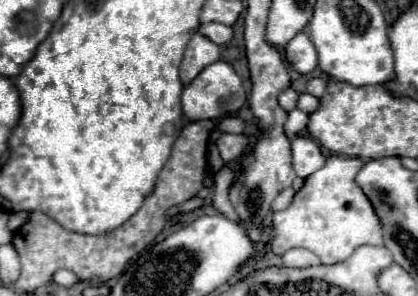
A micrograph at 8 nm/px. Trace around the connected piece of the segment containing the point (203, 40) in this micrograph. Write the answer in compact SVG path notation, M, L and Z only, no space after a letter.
M195 33L185 49L185 57L179 67L179 77L183 85L191 83L207 65L219 61L219 45L211 43L211 39Z

